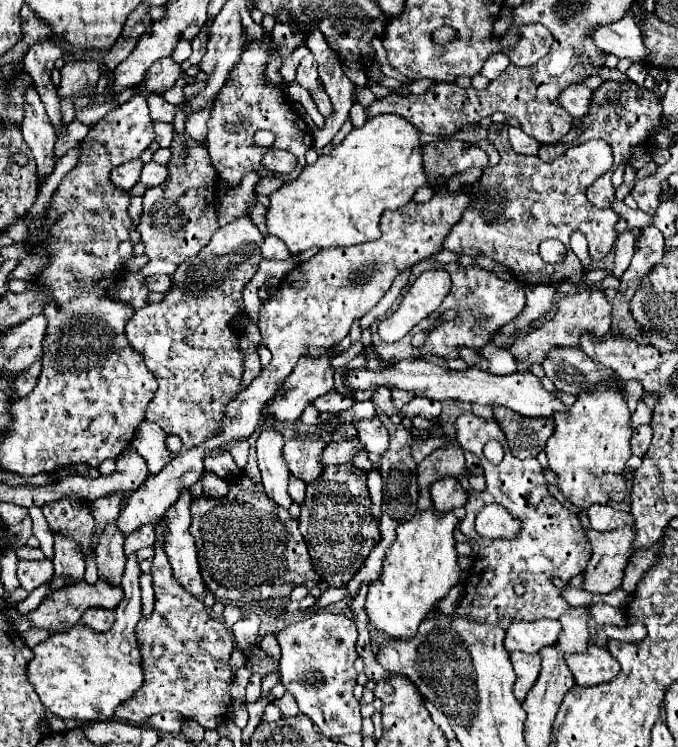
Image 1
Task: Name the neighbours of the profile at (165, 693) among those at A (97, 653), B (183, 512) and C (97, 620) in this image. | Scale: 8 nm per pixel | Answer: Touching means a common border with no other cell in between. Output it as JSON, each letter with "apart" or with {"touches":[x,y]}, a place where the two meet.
{"A":{"touches":[141,667]},"B":{"touches":[171,565]},"C":"apart"}

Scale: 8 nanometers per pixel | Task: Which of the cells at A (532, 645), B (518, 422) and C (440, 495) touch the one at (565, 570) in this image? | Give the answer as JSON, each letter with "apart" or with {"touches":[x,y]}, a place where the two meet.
{"A":{"touches":[530,621]},"B":{"touches":[507,442]},"C":{"touches":[467,498]}}

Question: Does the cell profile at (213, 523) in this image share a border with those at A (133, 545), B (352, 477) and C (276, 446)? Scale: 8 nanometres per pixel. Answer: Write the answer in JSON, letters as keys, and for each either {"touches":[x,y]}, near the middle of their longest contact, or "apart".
{"A":"apart","B":{"touches":[308,551]},"C":{"touches":[271,499]}}

